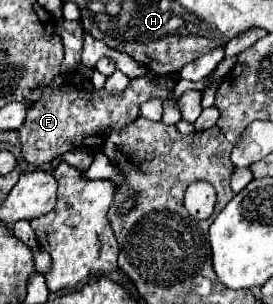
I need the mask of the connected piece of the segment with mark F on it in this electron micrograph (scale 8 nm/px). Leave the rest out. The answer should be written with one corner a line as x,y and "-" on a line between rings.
78,72
56,76
54,82
44,90
44,96
30,106
26,122
20,128
24,160
28,164
46,168
46,164
50,164
58,154
64,154
68,150
102,146
108,138
108,132
114,132
116,128
122,128
138,118
138,108
142,102
168,96
166,78
160,78
160,82
154,86
150,82
154,76
154,72
148,72
146,76
130,80
128,88
122,94
110,94
104,88
96,90
90,80
82,78

